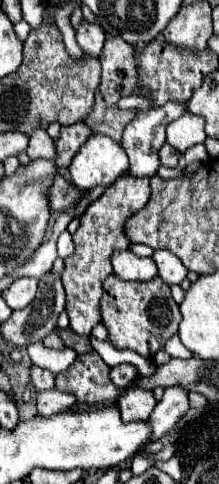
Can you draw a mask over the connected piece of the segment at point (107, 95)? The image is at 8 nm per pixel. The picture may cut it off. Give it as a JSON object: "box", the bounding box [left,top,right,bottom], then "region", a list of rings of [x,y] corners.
{"box":[100,37,136,105],"region":[[[110,37],[104,43],[100,53],[102,75],[100,75],[100,93],[108,105],[116,105],[120,97],[126,97],[134,91],[136,85],[136,65],[134,65],[134,47],[122,41],[120,37]]]}

